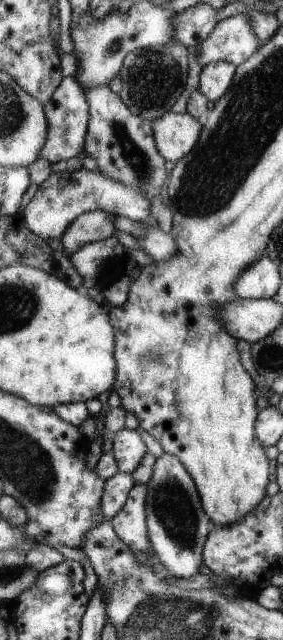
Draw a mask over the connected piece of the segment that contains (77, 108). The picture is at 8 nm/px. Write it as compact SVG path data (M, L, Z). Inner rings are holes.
M71 75L61 82L61 86L53 92L53 98L44 104L45 112L48 114L49 130L39 158L54 164L60 160L70 160L84 151L85 134L89 123L89 106L85 94L86 90L78 85L76 75Z

